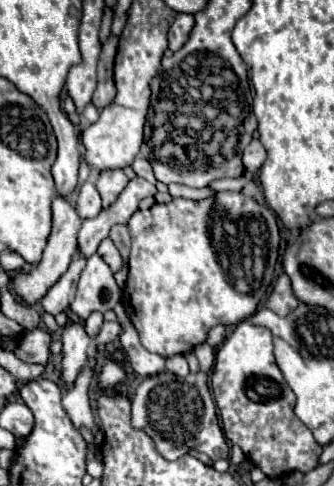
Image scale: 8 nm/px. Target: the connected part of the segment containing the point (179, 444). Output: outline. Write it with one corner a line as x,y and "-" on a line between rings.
162,372
162,374
146,378
138,386
138,390
132,398
132,426
144,430
156,442
158,452
166,460
176,460
182,454
186,454
186,450
204,452
212,460
228,458
228,454
230,454
230,446
226,442
226,436
224,436
218,416
216,416
216,404
210,396
210,390
208,390
208,374
206,372
190,372
186,378
178,378
172,372

